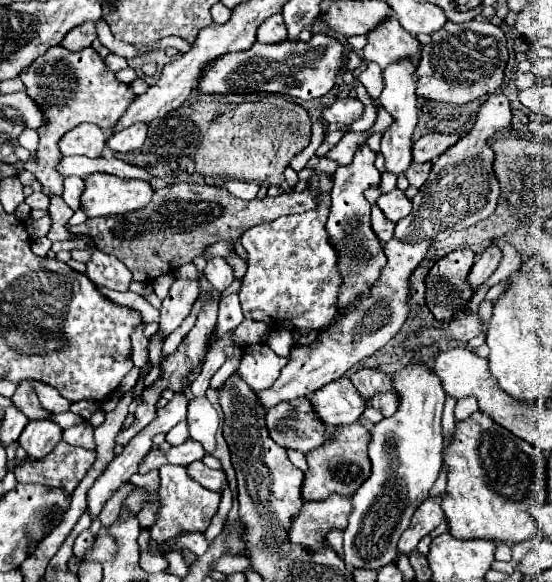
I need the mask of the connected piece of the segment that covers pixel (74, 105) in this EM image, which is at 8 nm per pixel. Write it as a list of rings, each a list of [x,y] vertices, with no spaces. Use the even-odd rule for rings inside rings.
[[[61,45],[51,47],[45,55],[37,57],[29,67],[25,67],[25,71],[19,73],[19,79],[25,85],[25,93],[33,97],[33,101],[45,115],[45,125],[37,129],[41,139],[37,149],[37,161],[29,163],[29,171],[43,185],[45,195],[61,195],[63,175],[57,171],[57,165],[63,159],[59,151],[61,137],[69,129],[85,121],[91,121],[103,129],[113,128],[137,95],[127,83],[121,83],[115,77],[115,73],[103,63],[103,59],[93,47],[87,47],[77,53],[67,51]]]

